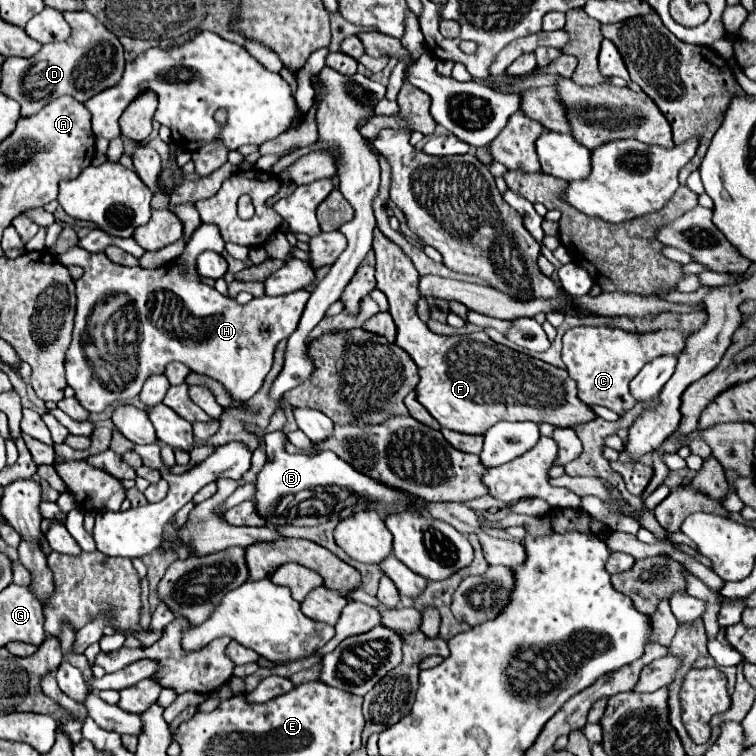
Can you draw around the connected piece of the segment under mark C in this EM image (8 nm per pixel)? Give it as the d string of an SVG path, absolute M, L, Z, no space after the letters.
M575 326L563 336L563 362L569 376L577 382L579 398L589 406L605 406L617 414L635 406L629 392L629 382L637 372L657 356L679 356L687 346L687 332L683 330L657 330L647 334L625 332L617 326Z

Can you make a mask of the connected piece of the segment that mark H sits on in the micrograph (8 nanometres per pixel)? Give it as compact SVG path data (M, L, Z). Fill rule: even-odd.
M201 224L191 236L181 254L181 260L187 264L185 274L181 274L175 262L157 270L145 270L141 266L127 268L113 264L103 252L89 254L75 246L59 256L59 262L73 262L85 270L75 282L77 314L65 370L67 384L75 390L75 398L87 412L103 412L111 402L139 396L149 374L163 374L165 366L173 360L187 364L197 374L219 380L235 400L249 400L259 392L271 370L275 346L295 332L309 292L297 290L285 296L261 296L249 304L237 304L233 298L199 282L195 258L205 250L225 250L225 242L215 224ZM115 296L121 302L113 304L111 298ZM119 312L127 312L123 316L127 324L121 330L117 330ZM117 352L125 364L117 364Z

